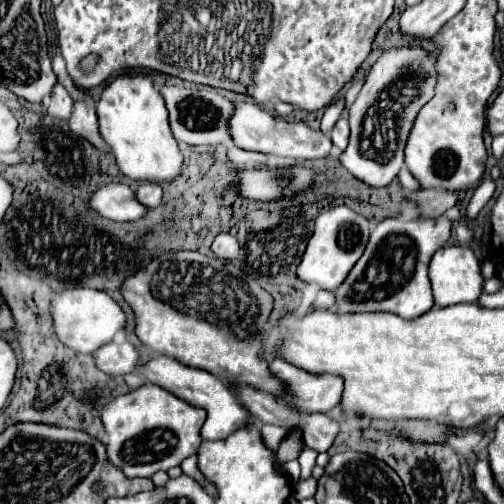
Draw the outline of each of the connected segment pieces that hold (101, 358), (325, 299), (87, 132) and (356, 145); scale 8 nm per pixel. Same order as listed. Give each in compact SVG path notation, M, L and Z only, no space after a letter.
M110 342L102 346L96 354L96 366L112 376L124 376L128 372L136 372L140 362L140 352L130 342Z
M320 290L312 306L314 308L332 308L334 306L334 294L332 292L326 292L326 290Z
M82 98L82 100L74 102L74 110L72 110L72 116L70 116L70 130L76 136L90 140L98 150L108 152L108 146L98 132L96 108L94 108L94 104L88 104L88 102L90 102L90 98Z
M406 46L406 48L394 48L384 52L378 62L372 66L356 102L350 108L350 144L340 154L340 164L358 180L362 180L368 186L382 188L388 186L398 170L404 164L404 146L406 138L410 134L412 122L420 108L434 96L434 84L436 84L436 70L434 70L434 58L426 54L418 46Z

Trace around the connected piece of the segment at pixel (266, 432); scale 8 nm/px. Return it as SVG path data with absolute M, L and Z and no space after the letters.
M262 424L260 426L260 434L264 436L264 442L270 446L270 450L278 450L282 438L286 436L288 428L282 428L282 426L274 426L274 424Z

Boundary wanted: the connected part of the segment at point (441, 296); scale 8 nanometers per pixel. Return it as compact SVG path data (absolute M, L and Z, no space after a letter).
M446 246L438 250L430 262L430 282L434 292L434 304L444 308L460 302L478 302L484 286L484 278L480 272L480 260L472 252L470 246Z

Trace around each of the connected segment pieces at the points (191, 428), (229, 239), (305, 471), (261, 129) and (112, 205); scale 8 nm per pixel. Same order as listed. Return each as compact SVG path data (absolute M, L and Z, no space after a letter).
M146 384L136 390L130 390L128 394L122 394L114 398L104 410L102 410L102 424L108 434L106 442L106 454L114 466L118 466L128 478L134 476L152 476L158 470L170 470L172 466L180 466L184 458L192 456L198 452L198 446L202 444L200 438L200 428L206 420L206 410L196 408L172 392L156 386L156 384Z
M222 232L214 238L214 244L212 244L212 254L220 260L236 260L238 258L238 252L240 252L240 246L238 246L238 240L228 234L228 232Z
M302 446L302 452L300 452L300 456L298 456L298 462L300 462L300 466L302 466L302 476L300 476L300 478L310 478L312 468L314 468L314 464L316 464L316 456L318 456L316 450L310 450L310 448Z
M236 102L234 114L230 116L230 122L228 122L228 130L238 148L264 152L272 156L314 160L314 158L326 158L332 150L330 136L322 134L320 130L312 130L304 122L286 122L284 118L276 118L252 102Z
M108 184L100 188L92 196L90 206L114 222L130 222L148 214L148 208L138 202L136 190L128 184Z

